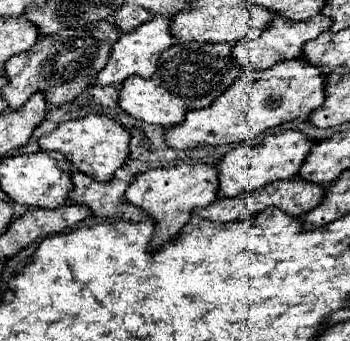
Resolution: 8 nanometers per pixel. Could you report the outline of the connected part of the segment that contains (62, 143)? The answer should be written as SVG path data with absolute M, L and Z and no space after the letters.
M85 116L79 120L71 120L71 122L63 122L59 124L51 134L45 134L37 140L39 148L45 152L61 152L65 156L65 160L69 160L79 172L87 174L89 178L97 180L97 182L109 182L113 180L113 174L117 168L123 166L123 162L127 160L127 152L129 152L129 134L123 132L123 128L107 118L107 116Z

